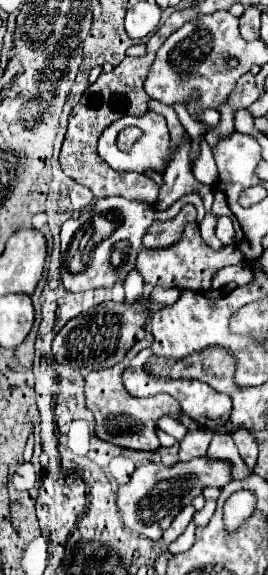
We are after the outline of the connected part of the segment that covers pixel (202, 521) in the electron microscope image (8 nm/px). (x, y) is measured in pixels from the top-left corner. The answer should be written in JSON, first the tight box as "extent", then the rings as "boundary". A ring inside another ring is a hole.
{"extent":[194,499,216,527],"boundary":[[[208,499],[206,505],[204,505],[204,509],[196,511],[196,515],[194,515],[194,523],[196,523],[198,527],[206,527],[208,521],[210,521],[210,517],[214,515],[214,509],[216,509],[216,501],[214,501],[214,499]]]}

